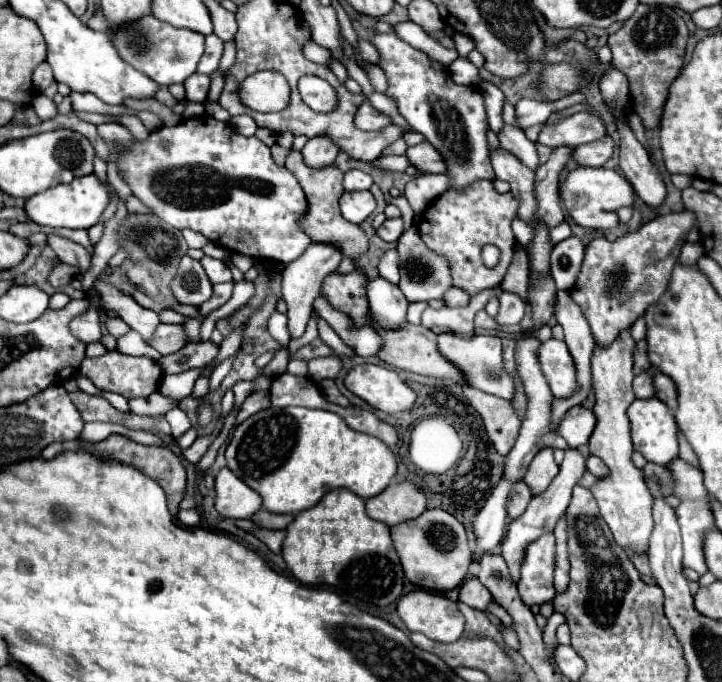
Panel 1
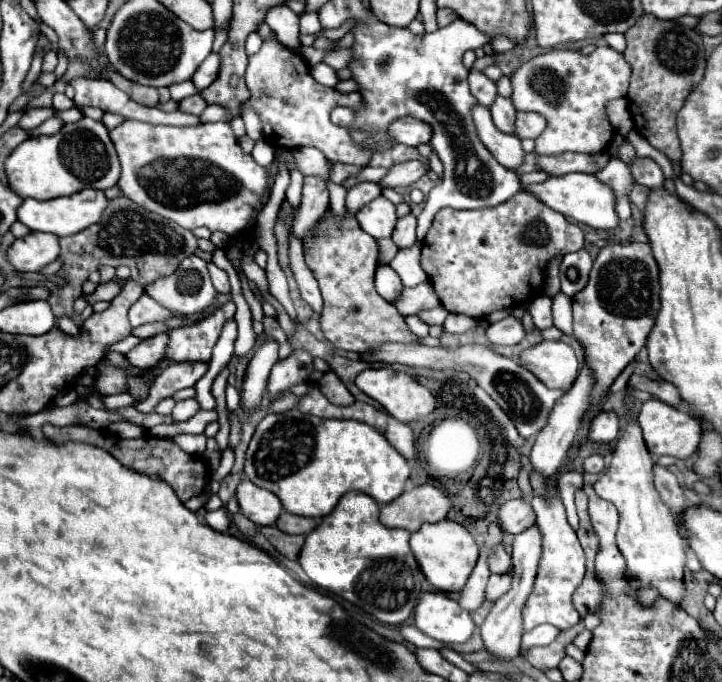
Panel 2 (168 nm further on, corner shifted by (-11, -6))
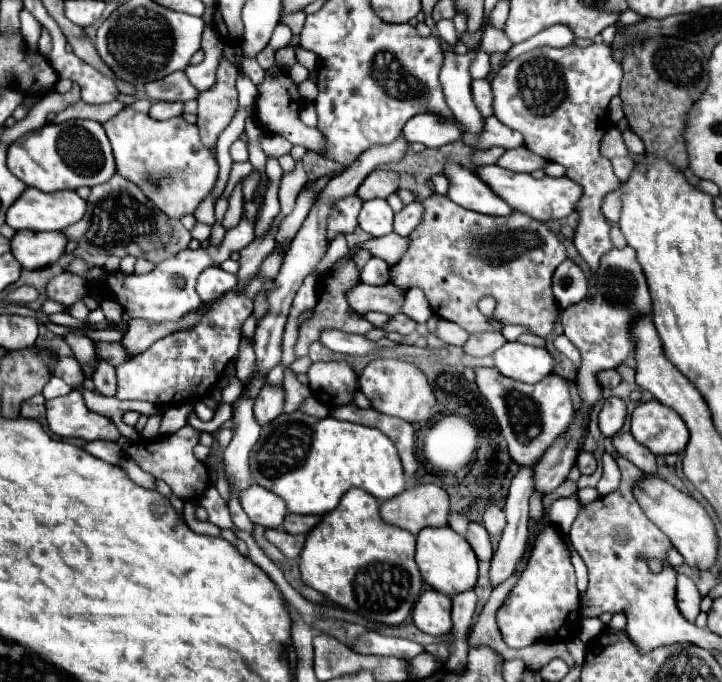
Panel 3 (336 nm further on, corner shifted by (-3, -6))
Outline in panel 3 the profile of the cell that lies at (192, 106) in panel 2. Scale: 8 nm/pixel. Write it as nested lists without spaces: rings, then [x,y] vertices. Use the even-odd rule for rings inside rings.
[[[157,101],[157,103],[153,103],[149,115],[155,117],[155,119],[171,119],[171,117],[179,117],[179,115],[183,115],[183,103],[181,103],[181,101],[175,101],[175,103]]]

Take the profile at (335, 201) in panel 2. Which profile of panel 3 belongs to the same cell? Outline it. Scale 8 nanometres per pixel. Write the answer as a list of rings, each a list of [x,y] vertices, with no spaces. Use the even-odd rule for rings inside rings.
[[[343,235],[337,236],[329,246],[327,253],[324,255],[323,259],[315,267],[313,276],[319,279],[323,273],[327,273],[332,265],[341,257],[345,256],[349,252],[349,247],[347,241]]]

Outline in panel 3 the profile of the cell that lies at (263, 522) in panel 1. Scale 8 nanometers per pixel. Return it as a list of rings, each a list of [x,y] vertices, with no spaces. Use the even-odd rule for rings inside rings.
[[[289,513],[283,521],[283,529],[291,535],[297,535],[297,533],[309,533],[317,523],[321,521],[321,517],[315,517],[315,515],[293,515]]]

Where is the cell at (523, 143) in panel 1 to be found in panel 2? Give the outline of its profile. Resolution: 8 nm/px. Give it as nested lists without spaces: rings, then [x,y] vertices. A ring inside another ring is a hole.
[[[497,95],[495,101],[491,103],[491,113],[493,113],[493,123],[497,129],[501,129],[503,133],[513,135],[513,123],[515,123],[515,109],[511,105],[511,101],[507,97]]]

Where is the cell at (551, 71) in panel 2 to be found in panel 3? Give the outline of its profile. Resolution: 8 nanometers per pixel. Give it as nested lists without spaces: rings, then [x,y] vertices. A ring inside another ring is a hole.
[[[593,43],[589,47],[567,45],[563,49],[533,49],[509,61],[491,81],[495,117],[519,131],[525,137],[527,149],[547,161],[563,165],[567,177],[583,187],[581,209],[577,211],[581,219],[573,243],[591,267],[586,297],[596,291],[595,271],[601,255],[613,247],[609,241],[611,227],[601,213],[601,201],[609,191],[619,187],[619,179],[615,179],[611,163],[599,155],[599,143],[609,129],[607,107],[611,97],[619,95],[621,79],[623,69],[615,61],[609,45]]]

